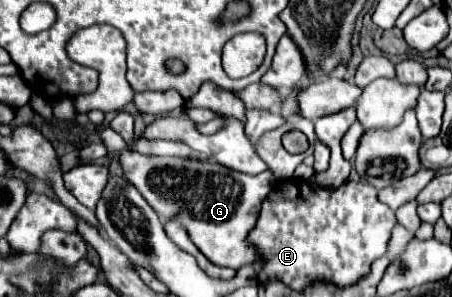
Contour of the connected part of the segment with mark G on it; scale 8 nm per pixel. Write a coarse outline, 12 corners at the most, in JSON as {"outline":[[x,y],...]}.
{"outline":[[107,126],[107,151],[163,218],[217,266],[255,260],[247,242],[273,172],[209,158],[143,156]]}

